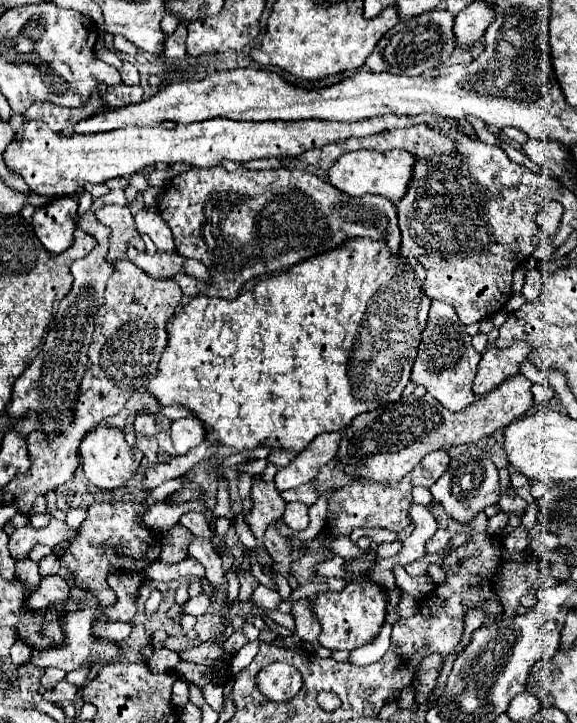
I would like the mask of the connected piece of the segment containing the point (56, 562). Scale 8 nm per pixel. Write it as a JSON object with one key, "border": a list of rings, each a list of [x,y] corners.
{"border":[[[68,539],[68,541],[64,541],[64,543],[58,543],[58,547],[54,547],[52,555],[46,555],[46,557],[40,561],[40,575],[42,575],[42,577],[44,577],[44,575],[58,573],[58,569],[60,569],[60,559],[62,559],[62,555],[66,553],[66,549],[70,547],[72,541],[74,541],[74,539]]]}

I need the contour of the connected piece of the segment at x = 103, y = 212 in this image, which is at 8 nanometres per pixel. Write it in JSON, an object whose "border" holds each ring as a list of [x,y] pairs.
{"border":[[[104,205],[102,209],[96,209],[96,217],[100,223],[108,225],[112,229],[110,235],[110,253],[108,253],[108,261],[118,261],[126,257],[126,247],[128,243],[138,235],[138,231],[134,229],[134,215],[130,213],[130,209],[124,205]]]}

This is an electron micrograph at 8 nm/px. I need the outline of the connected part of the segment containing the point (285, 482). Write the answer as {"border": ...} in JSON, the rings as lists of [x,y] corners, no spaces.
{"border":[[[334,431],[332,435],[318,435],[310,445],[308,451],[302,451],[290,465],[278,469],[274,481],[280,491],[300,487],[314,479],[322,465],[326,465],[334,455],[336,447],[340,445],[342,431]]]}

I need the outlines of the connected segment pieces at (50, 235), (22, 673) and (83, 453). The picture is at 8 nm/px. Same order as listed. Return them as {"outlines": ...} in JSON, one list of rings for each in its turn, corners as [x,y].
{"outlines":[[[[74,195],[56,197],[52,199],[52,203],[48,203],[48,207],[40,207],[40,211],[34,211],[34,233],[52,255],[66,251],[66,247],[72,243],[76,229],[76,211],[78,199]]],[[[20,665],[18,667],[18,685],[20,685],[20,693],[22,693],[22,699],[26,703],[32,701],[34,693],[40,689],[40,677],[44,675],[44,671],[36,665]]],[[[98,425],[84,435],[80,443],[80,457],[82,457],[82,469],[86,477],[90,479],[90,483],[94,483],[100,489],[124,487],[142,461],[142,453],[126,445],[124,431],[118,427],[110,427],[110,425]]]]}

